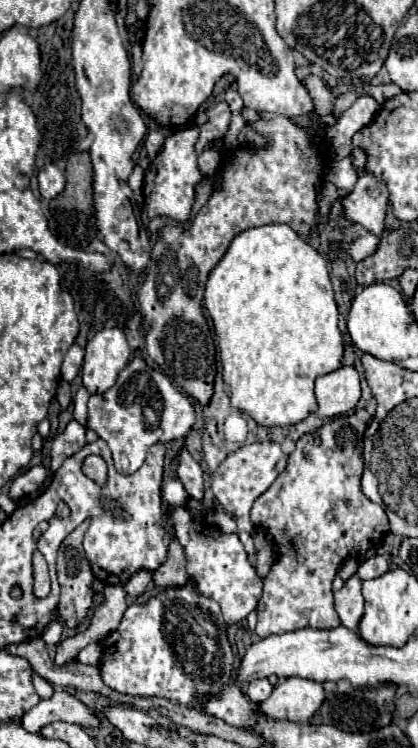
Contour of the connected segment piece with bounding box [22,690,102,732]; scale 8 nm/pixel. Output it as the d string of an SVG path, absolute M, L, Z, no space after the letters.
M62 690L54 692L54 696L48 700L40 700L32 710L28 710L22 716L22 728L26 732L40 732L46 724L52 724L56 720L72 722L82 728L98 728L102 724L102 716L94 708L86 706L76 696Z

